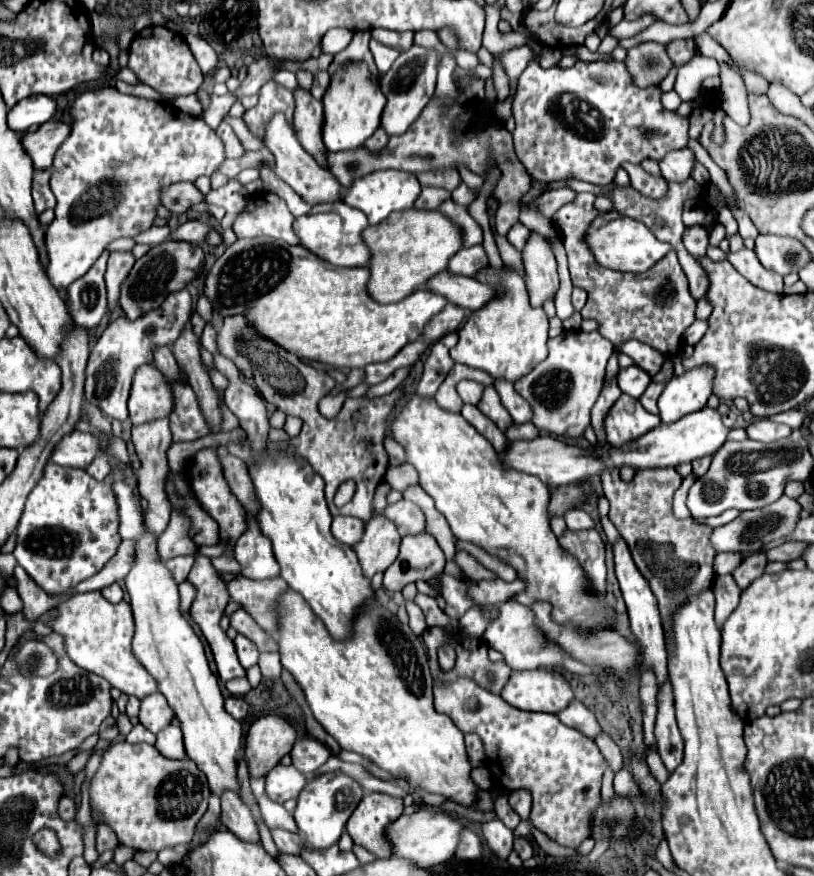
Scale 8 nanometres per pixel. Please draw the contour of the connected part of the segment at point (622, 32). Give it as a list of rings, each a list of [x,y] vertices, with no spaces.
[[[644,14],[644,16],[636,18],[636,20],[626,20],[626,18],[624,18],[620,24],[612,26],[608,34],[616,36],[616,38],[630,38],[630,36],[642,32],[648,24],[654,24],[654,22],[658,22],[658,18],[654,18],[652,14]]]

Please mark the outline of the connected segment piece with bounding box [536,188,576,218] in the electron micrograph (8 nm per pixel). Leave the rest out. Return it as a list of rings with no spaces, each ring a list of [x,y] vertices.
[[[556,188],[556,190],[542,194],[542,198],[536,204],[544,216],[552,218],[554,212],[560,210],[564,204],[572,202],[572,198],[576,198],[576,192],[572,188]]]

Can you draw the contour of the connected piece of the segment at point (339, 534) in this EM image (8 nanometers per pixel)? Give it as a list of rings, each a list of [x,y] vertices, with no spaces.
[[[336,516],[332,522],[332,534],[336,540],[354,546],[358,540],[362,540],[364,534],[364,520],[350,518],[350,516]]]

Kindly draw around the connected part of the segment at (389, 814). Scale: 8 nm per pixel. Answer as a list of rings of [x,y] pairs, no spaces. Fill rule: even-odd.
[[[380,792],[366,794],[350,816],[346,832],[356,844],[368,848],[378,858],[390,858],[392,850],[384,838],[384,826],[394,822],[402,814],[402,810],[402,798],[394,798]]]

